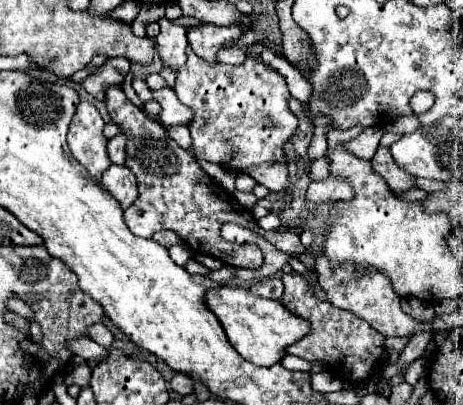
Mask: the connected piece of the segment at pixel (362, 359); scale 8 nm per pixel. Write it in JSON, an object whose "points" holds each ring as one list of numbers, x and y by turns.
{"points":[[289,273,289,275,283,275,281,279,285,285,285,293,283,293,281,303,293,315,307,319,311,323,311,331,305,335,305,339,299,339,291,347,287,347,287,353,297,355,307,361,327,361,329,365,337,365,331,369,341,379,363,381,363,379,371,377,373,373,369,373,369,371,379,369,379,353,383,353,383,339,385,337,381,333,377,333,367,321,357,319,355,313,349,313,345,309,337,309,331,303,319,301,313,295,313,289,309,287,309,283,305,281,303,275]]}

